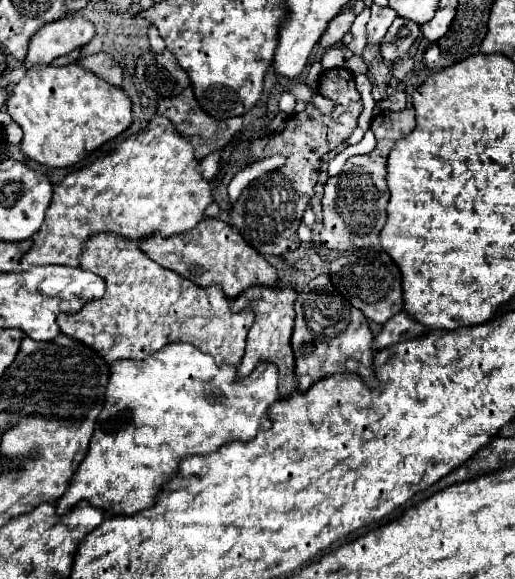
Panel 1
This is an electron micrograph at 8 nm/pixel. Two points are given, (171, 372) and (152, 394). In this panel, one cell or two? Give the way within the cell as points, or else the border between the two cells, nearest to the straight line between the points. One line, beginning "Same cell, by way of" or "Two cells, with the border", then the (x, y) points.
Same cell, by way of (161, 384)

